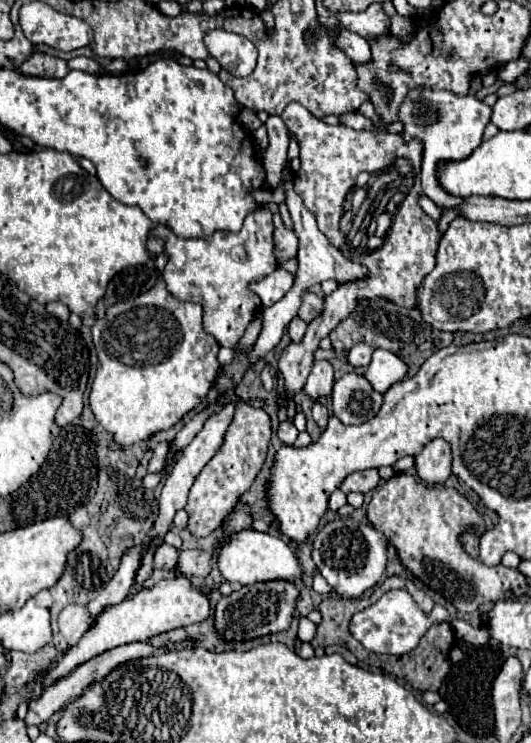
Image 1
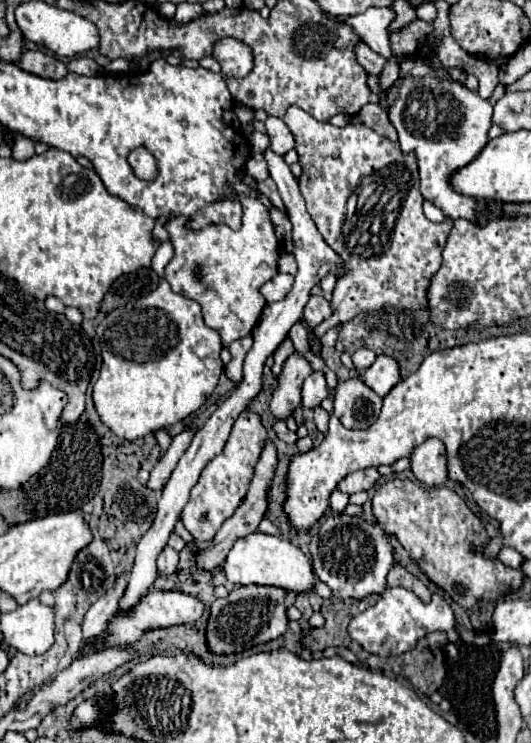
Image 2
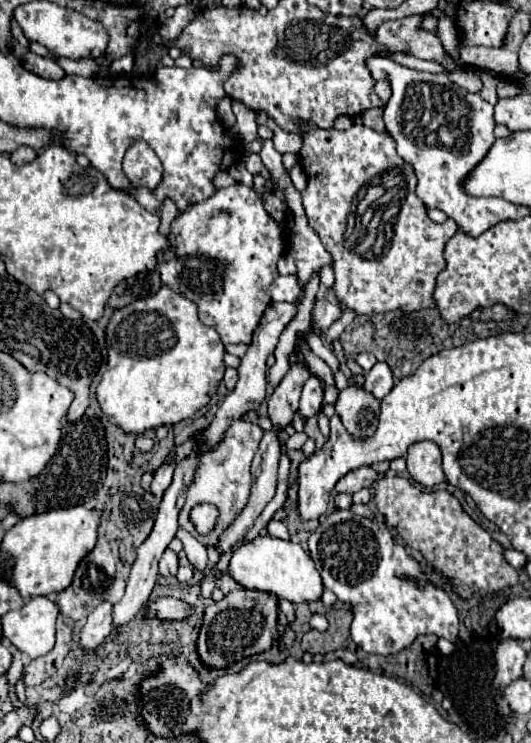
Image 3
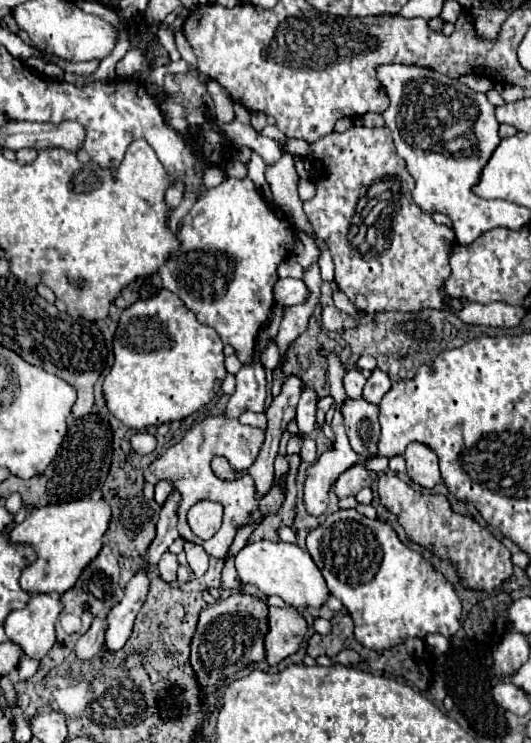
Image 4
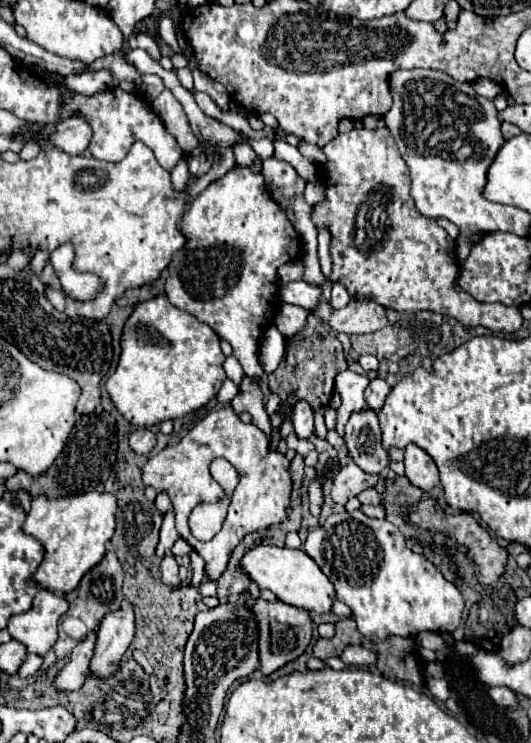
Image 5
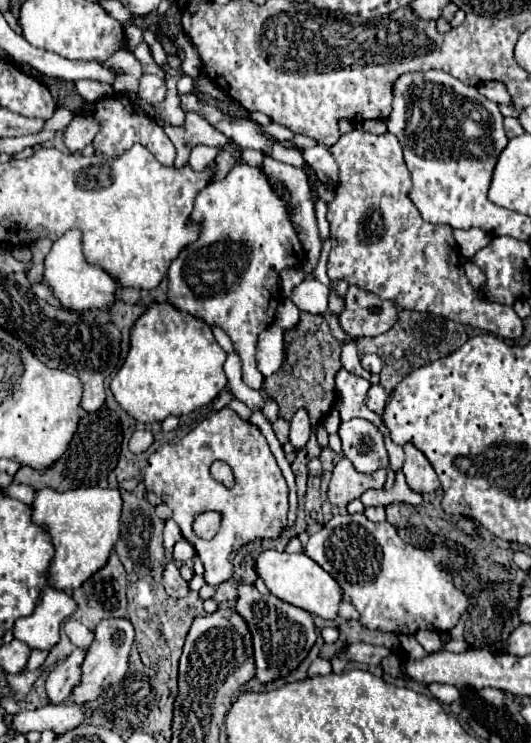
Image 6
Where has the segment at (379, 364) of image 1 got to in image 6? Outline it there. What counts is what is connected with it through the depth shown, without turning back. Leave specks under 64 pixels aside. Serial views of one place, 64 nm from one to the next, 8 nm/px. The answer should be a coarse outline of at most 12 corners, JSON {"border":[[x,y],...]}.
{"border":[[372,384],[366,394],[366,406],[380,416],[388,392],[380,384]]}

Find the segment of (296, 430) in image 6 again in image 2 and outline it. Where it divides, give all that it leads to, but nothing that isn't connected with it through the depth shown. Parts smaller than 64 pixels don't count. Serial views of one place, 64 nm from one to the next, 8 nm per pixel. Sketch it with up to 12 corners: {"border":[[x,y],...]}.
{"border":[[312,372],[302,386],[304,408],[316,408],[328,396],[324,374]]}

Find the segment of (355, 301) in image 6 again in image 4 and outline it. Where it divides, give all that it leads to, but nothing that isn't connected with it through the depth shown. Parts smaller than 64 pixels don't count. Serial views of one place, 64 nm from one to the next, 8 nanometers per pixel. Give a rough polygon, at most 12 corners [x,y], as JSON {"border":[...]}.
{"border":[[322,306],[322,328],[344,332],[356,326],[336,306]]}

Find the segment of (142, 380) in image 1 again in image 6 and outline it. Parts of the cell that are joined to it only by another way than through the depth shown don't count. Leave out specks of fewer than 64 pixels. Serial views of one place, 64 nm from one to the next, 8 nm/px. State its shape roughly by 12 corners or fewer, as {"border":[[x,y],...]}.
{"border":[[154,302],[110,382],[142,424],[228,384],[212,328]]}

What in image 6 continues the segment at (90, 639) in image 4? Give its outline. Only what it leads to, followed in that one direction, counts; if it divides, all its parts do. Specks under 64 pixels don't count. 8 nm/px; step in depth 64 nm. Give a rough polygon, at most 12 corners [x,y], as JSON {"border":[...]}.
{"border":[[76,648],[46,680],[48,700],[62,702],[80,684],[86,648]]}

